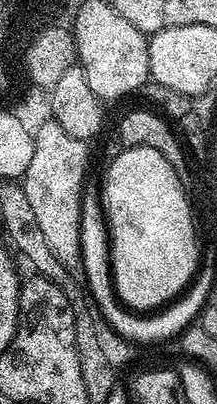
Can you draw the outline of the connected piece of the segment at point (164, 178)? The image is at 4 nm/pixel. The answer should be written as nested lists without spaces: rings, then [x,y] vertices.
[[[151,147],[122,148],[109,165],[100,196],[111,238],[113,288],[122,305],[133,311],[157,311],[168,306],[179,291],[186,288],[191,266],[191,234],[189,233],[187,201],[179,187],[171,163]]]

